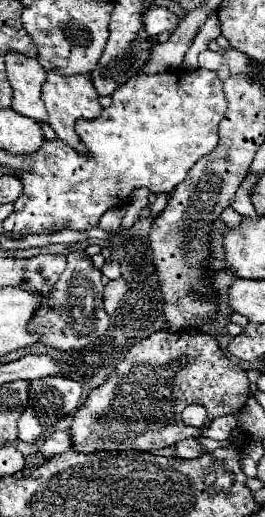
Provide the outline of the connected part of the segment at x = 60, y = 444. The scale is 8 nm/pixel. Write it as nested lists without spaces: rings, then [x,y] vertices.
[[[64,431],[52,433],[50,437],[46,437],[40,447],[40,453],[44,455],[44,459],[50,459],[50,457],[66,453],[66,451],[70,451],[70,439],[68,439],[68,433],[64,433]]]

